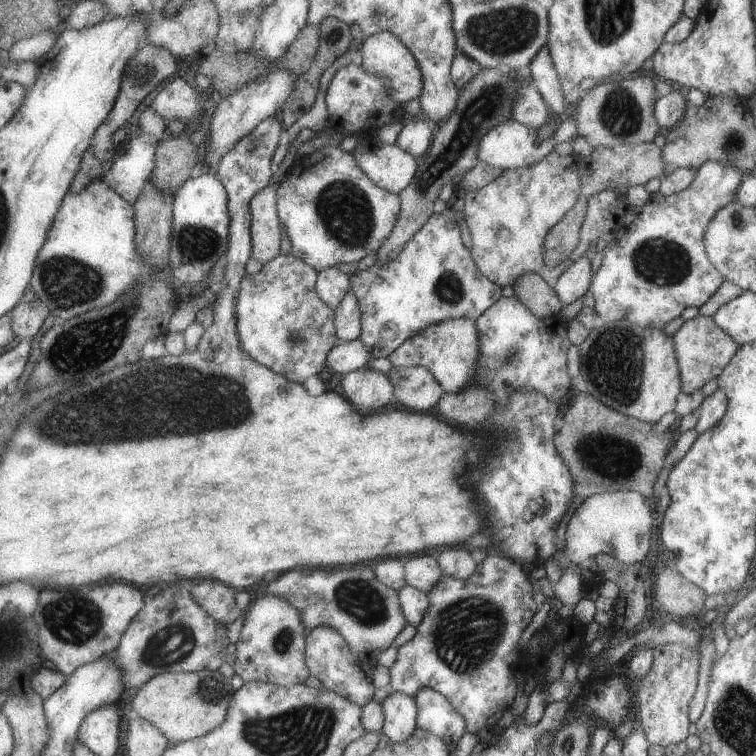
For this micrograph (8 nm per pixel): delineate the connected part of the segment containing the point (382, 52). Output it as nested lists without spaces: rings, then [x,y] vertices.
[[[381,31],[380,33],[365,37],[364,42],[359,48],[363,60],[361,66],[366,71],[374,75],[386,75],[389,79],[388,86],[392,89],[392,97],[402,105],[416,96],[420,96],[423,88],[423,82],[420,75],[420,69],[413,58],[412,50],[391,31]]]

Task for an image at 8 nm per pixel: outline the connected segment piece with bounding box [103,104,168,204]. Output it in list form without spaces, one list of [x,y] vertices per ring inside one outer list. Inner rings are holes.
[[[151,104],[146,107],[139,120],[141,132],[137,137],[124,140],[119,145],[119,157],[114,160],[111,169],[103,176],[109,186],[112,186],[121,194],[127,202],[135,204],[139,200],[145,185],[154,174],[156,169],[156,148],[168,136],[166,123],[166,118],[157,114]]]

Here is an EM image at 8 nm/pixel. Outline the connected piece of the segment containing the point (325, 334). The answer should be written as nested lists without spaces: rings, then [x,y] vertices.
[[[293,254],[281,255],[265,263],[257,274],[247,273],[237,295],[236,317],[241,344],[245,352],[257,362],[285,375],[296,383],[305,382],[309,376],[321,374],[328,366],[328,354],[337,342],[336,309],[330,307],[318,293],[319,271]]]

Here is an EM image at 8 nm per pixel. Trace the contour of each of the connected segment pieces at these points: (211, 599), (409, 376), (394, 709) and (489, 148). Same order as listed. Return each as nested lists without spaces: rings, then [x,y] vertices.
[[[206,580],[191,590],[195,600],[223,625],[233,624],[241,614],[245,614],[237,604],[236,589],[223,582]]]
[[[392,366],[388,377],[393,381],[395,400],[403,408],[417,412],[432,411],[444,390],[425,367]]]
[[[394,691],[382,704],[385,713],[384,733],[393,742],[407,740],[416,728],[416,702],[410,694]]]
[[[572,116],[567,118],[564,126],[559,127],[549,140],[539,139],[537,130],[517,122],[513,118],[509,118],[485,131],[485,134],[479,139],[476,157],[486,165],[497,167],[501,170],[531,166],[539,162],[546,154],[553,151],[554,146],[558,142],[565,140],[571,142],[575,136],[576,124]]]

